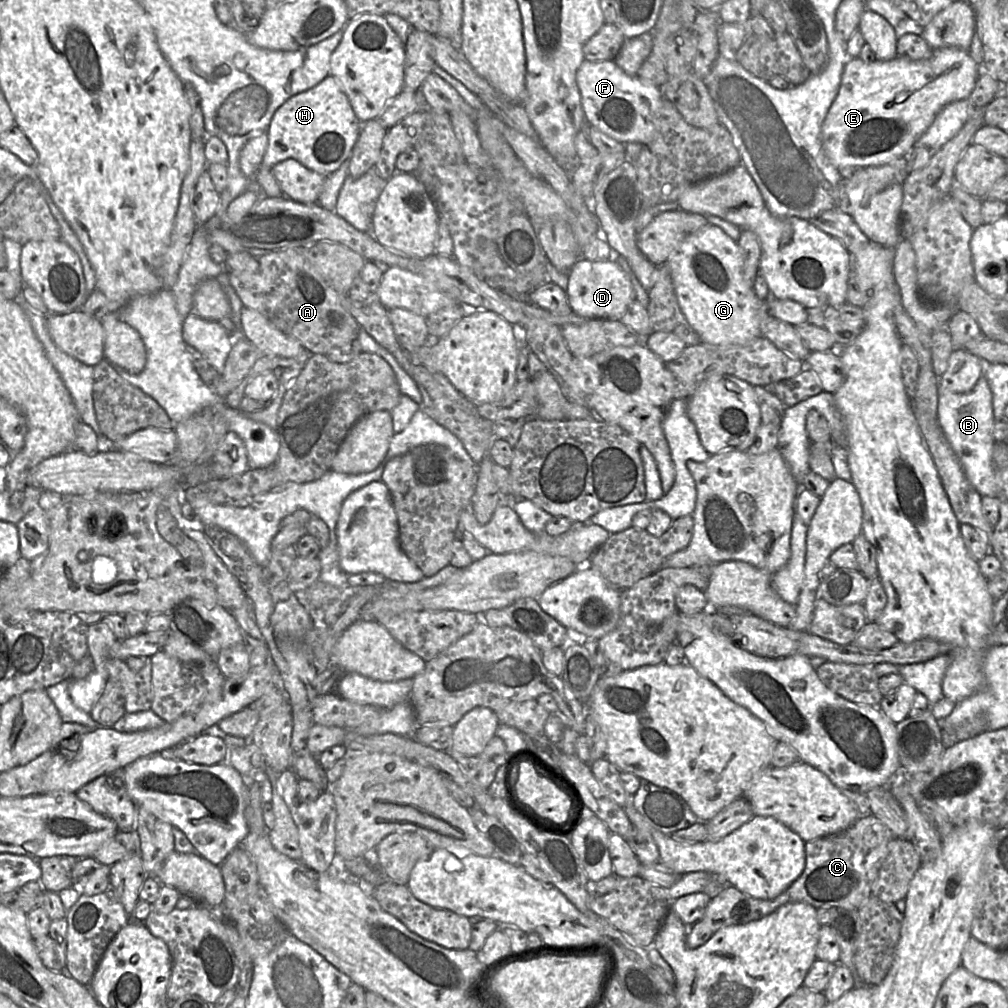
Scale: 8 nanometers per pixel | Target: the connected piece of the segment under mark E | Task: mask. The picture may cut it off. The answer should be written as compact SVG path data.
M955 47L933 49L931 57L922 60L911 60L908 58L897 56L890 61L876 60L872 63L865 63L860 58L850 59L844 67L839 91L833 103L831 104L826 118L822 124L821 140L823 151L826 157L828 158L830 163L841 172L842 177L843 175L851 174L853 171L859 168L868 166L880 166L888 164L898 158L905 157L912 150L915 142L930 127L935 117L944 106L954 101L968 99L972 90L975 87L976 81L979 76L980 67L972 59L969 52Z

